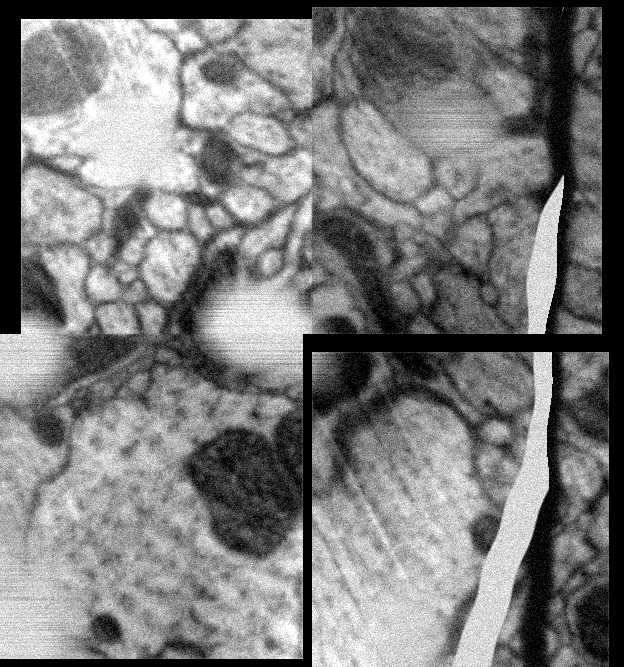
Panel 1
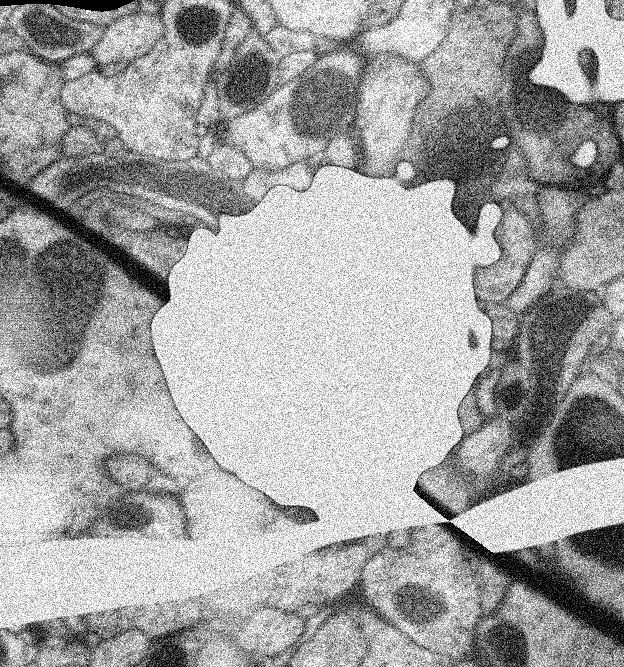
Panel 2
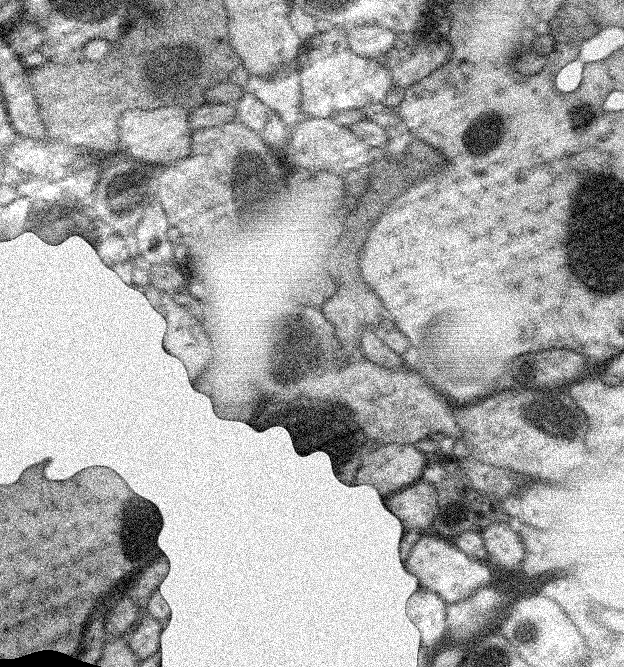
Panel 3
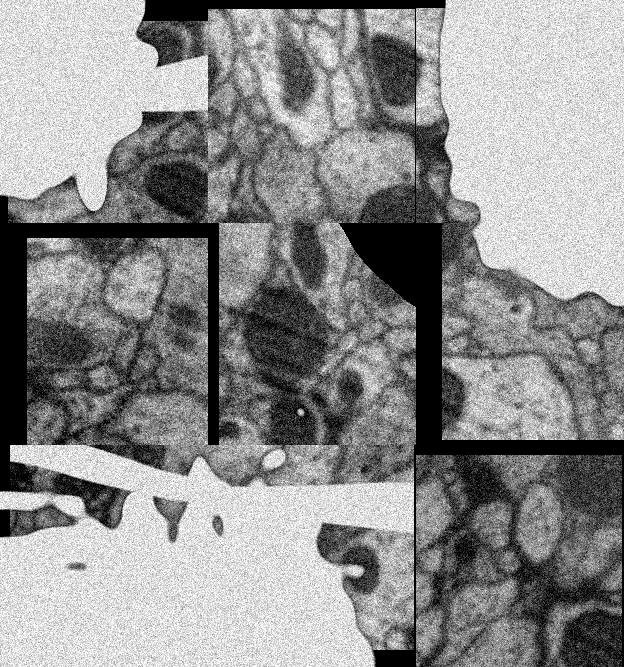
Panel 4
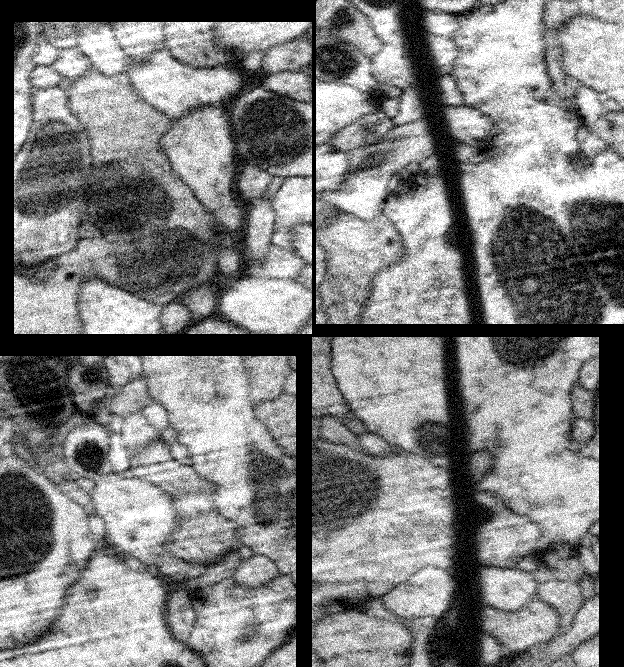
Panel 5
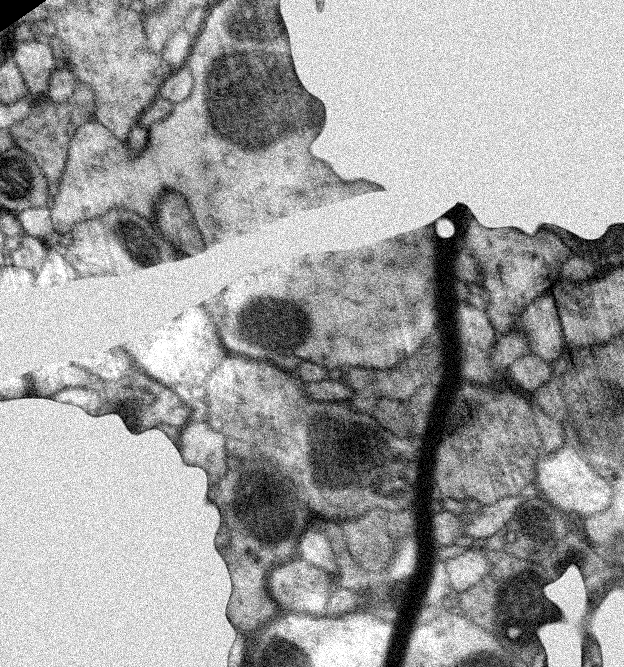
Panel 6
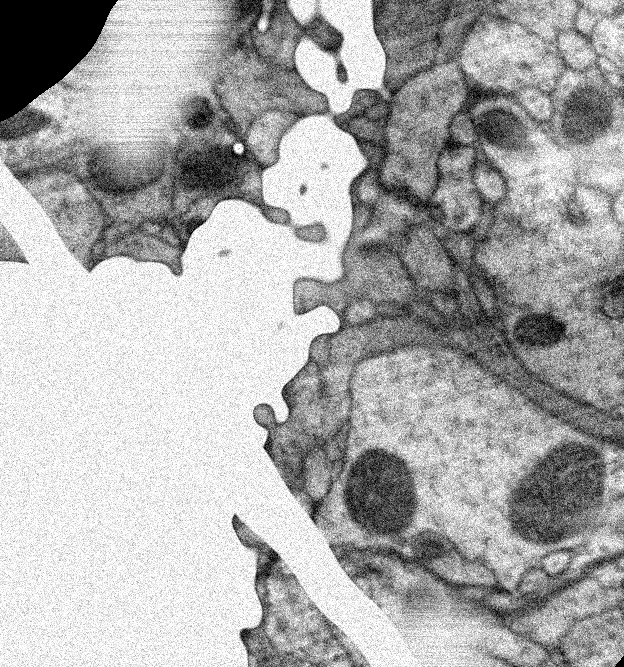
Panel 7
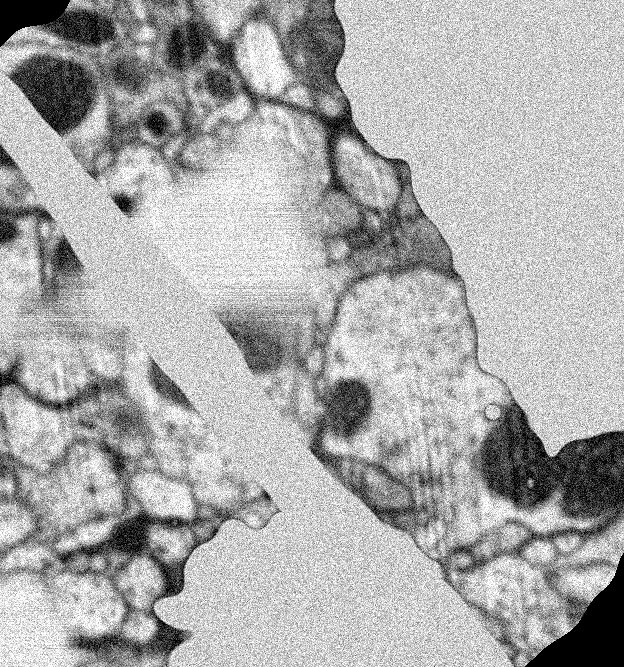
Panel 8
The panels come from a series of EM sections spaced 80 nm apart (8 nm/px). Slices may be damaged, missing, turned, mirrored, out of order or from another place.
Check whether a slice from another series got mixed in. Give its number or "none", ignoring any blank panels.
none

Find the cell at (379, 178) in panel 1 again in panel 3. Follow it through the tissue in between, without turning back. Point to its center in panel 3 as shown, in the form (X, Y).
(154, 137)

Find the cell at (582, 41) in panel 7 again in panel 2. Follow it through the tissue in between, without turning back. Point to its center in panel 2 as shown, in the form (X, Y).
(285, 42)

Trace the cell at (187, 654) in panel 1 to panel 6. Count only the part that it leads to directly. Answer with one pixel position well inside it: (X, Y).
(176, 226)

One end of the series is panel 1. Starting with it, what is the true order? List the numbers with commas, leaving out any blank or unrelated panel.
1, 2, 5, 8, 6, 3, 4, 7

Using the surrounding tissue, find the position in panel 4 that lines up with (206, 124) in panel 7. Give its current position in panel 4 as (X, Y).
(325, 417)

